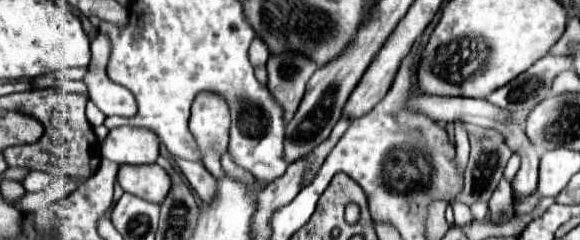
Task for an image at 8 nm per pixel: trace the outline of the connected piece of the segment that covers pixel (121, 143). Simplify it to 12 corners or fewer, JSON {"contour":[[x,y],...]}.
{"contour":[[142,127],[110,129],[102,157],[118,165],[154,163],[160,139]]}

